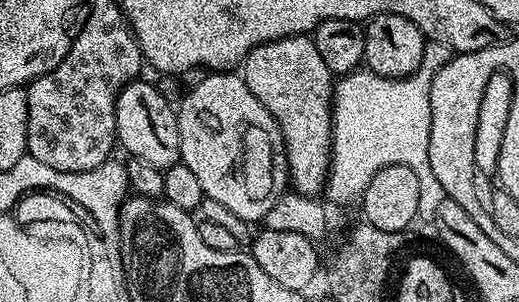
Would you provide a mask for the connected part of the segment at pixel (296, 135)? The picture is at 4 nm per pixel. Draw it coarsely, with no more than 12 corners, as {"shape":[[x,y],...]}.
{"shape":[[311,37],[242,63],[276,117],[290,186],[316,196],[332,158],[334,76]]}

